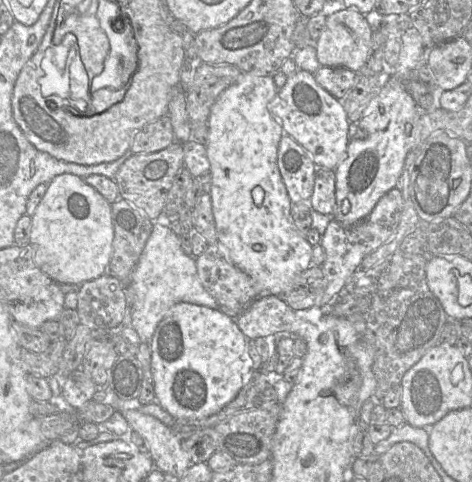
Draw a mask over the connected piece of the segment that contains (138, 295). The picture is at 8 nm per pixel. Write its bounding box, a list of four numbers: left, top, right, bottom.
[125,222,218,343]

